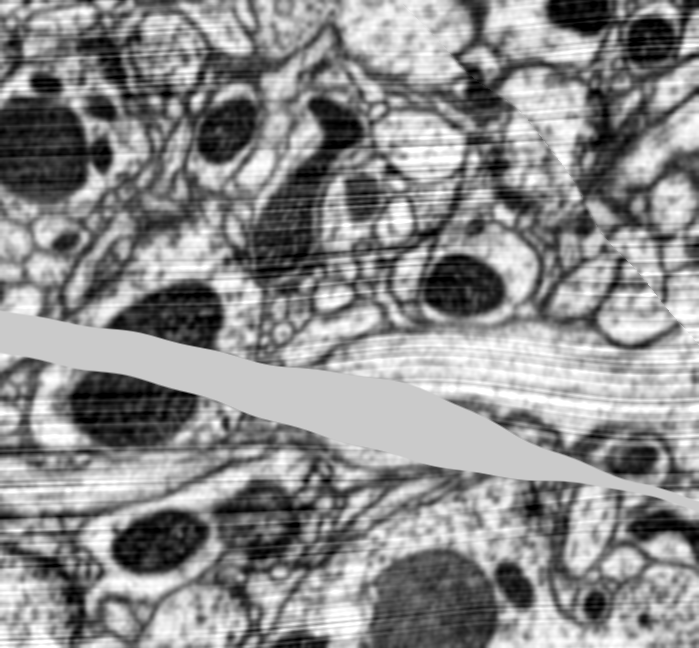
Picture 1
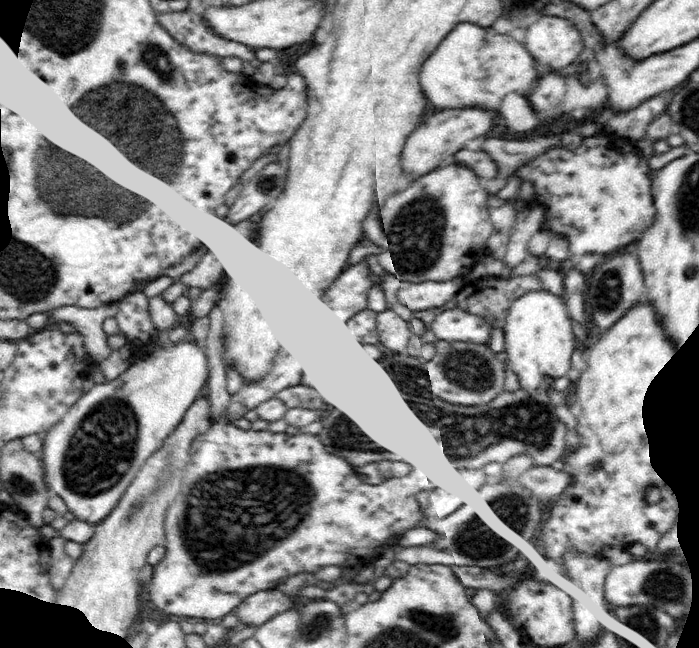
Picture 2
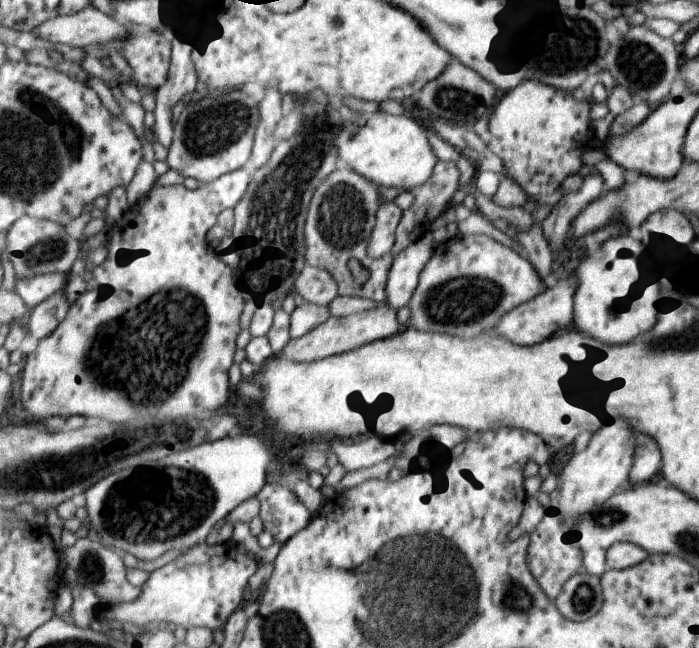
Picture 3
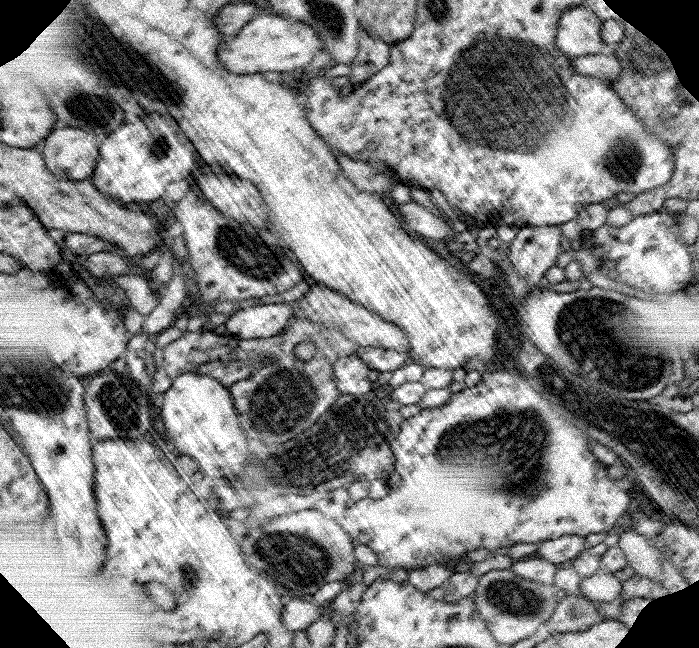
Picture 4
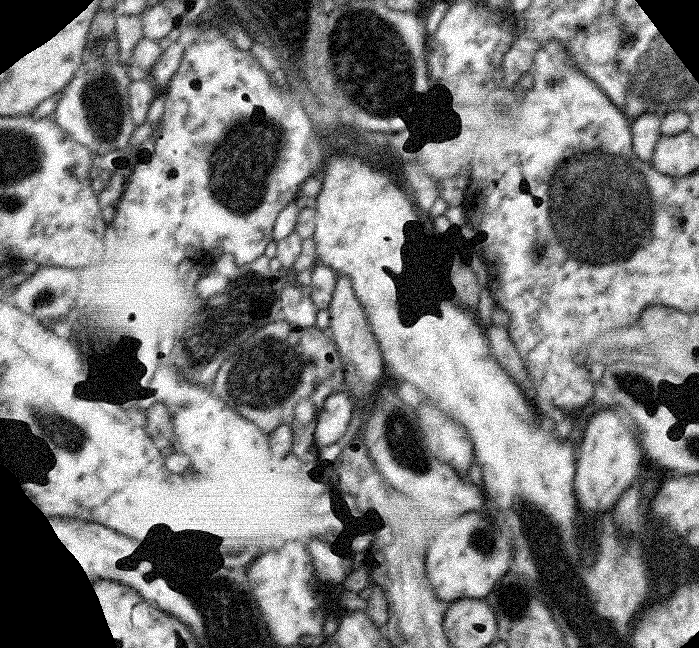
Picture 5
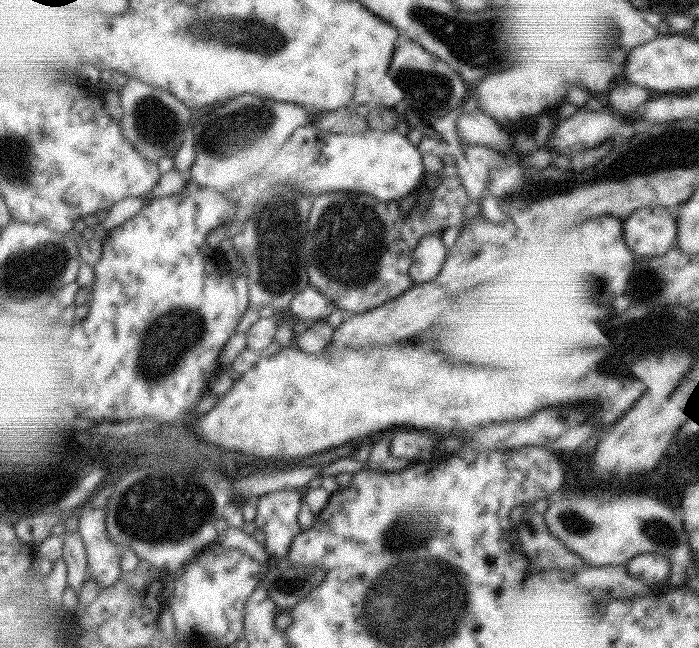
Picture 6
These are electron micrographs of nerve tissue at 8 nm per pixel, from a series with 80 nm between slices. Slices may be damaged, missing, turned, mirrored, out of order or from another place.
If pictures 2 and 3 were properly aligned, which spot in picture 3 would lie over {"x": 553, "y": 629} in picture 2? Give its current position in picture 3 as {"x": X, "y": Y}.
{"x": 139, "y": 43}

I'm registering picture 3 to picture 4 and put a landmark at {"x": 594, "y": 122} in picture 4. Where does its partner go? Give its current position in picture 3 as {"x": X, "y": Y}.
{"x": 330, "y": 641}

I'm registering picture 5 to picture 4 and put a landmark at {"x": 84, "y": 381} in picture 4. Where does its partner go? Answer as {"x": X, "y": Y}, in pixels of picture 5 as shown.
{"x": 247, "y": 576}

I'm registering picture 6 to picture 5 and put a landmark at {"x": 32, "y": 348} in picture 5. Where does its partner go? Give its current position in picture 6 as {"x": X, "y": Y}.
{"x": 187, "y": 67}

